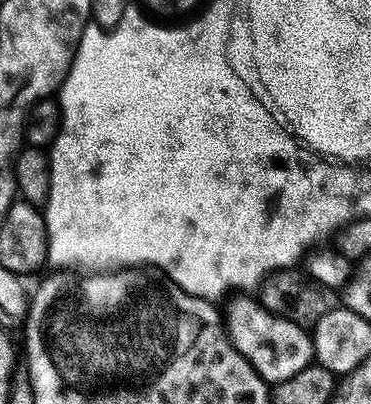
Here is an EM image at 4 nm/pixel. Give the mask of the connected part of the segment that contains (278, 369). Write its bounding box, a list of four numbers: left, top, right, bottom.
[226,298,314,382]

